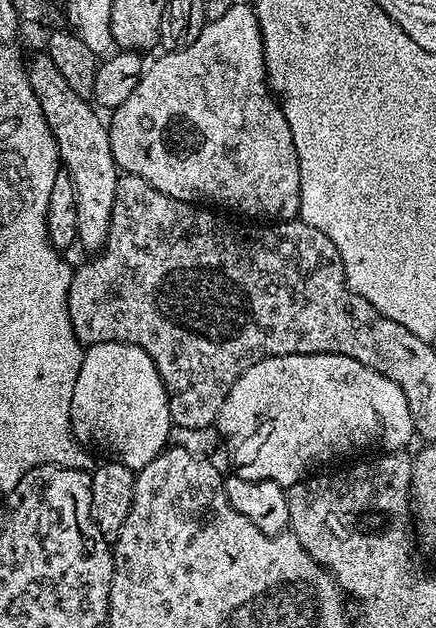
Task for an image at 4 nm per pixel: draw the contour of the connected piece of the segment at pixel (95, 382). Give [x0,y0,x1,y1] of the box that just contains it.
[69,344,171,473]

